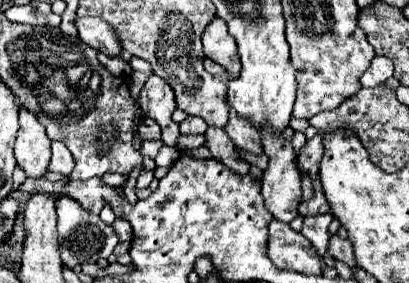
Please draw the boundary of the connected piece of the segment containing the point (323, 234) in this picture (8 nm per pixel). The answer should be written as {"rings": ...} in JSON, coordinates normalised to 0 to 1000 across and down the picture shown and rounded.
{"rings":[[[773,760],[773,767],[748,767],[743,774],[743,802],[738,802],[738,830],[773,873],[773,887],[782,894],[782,908],[797,901],[802,880],[802,802],[807,802],[812,760]]]}

